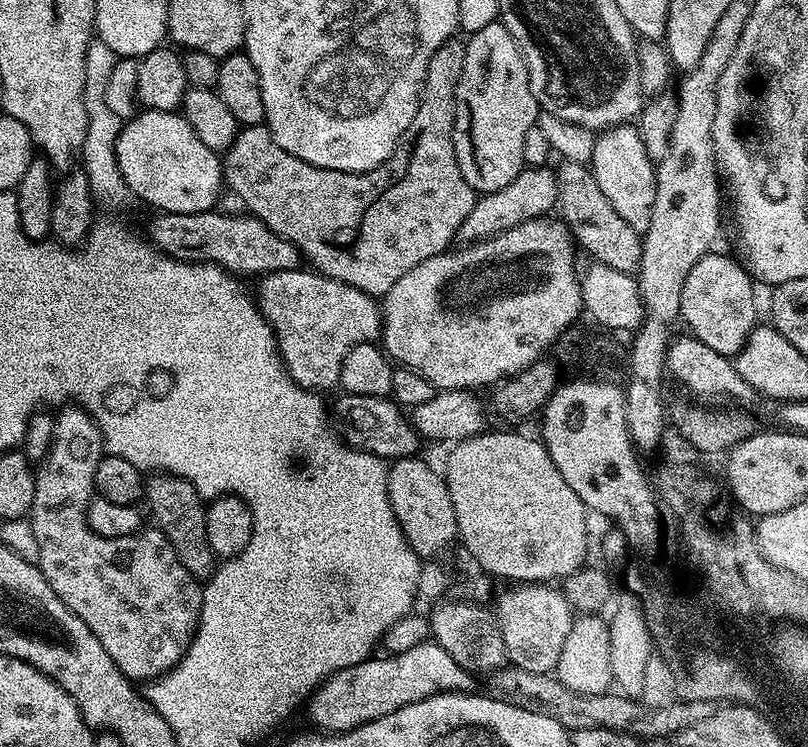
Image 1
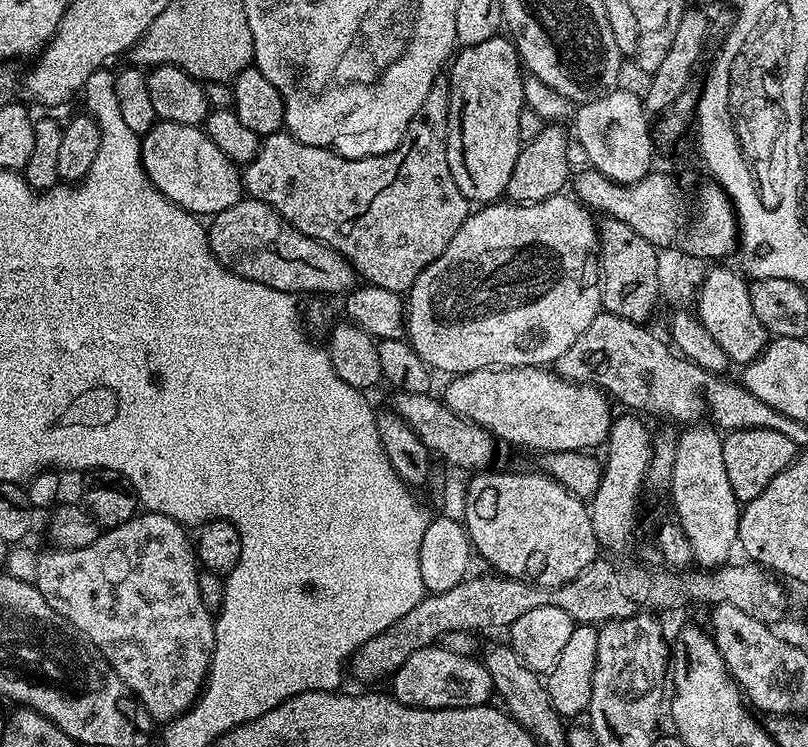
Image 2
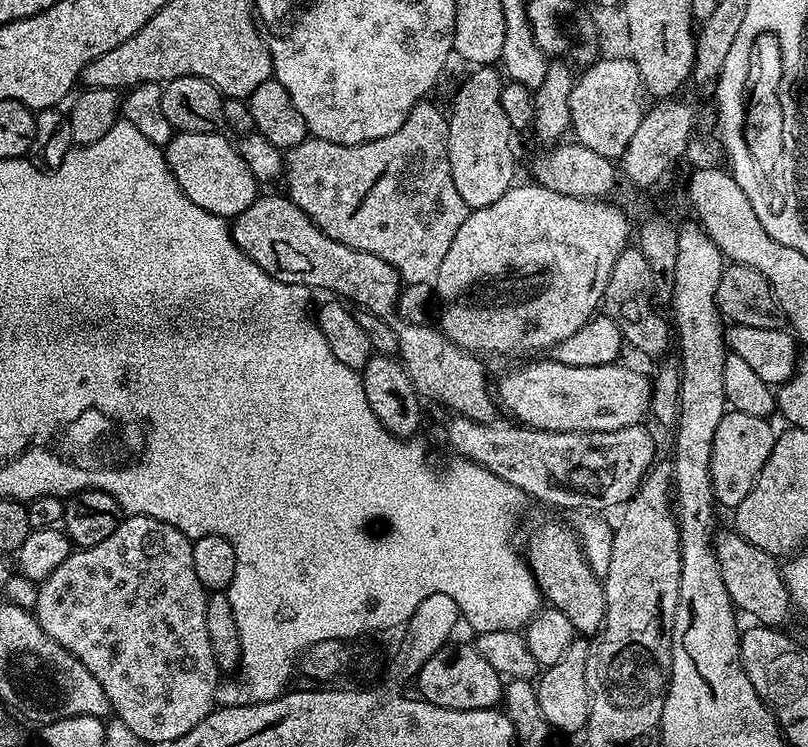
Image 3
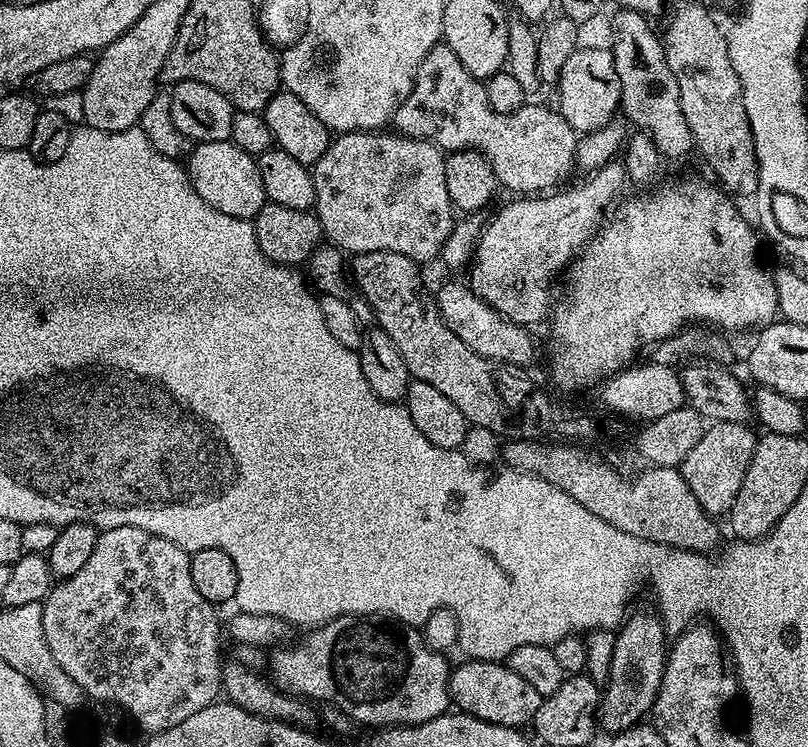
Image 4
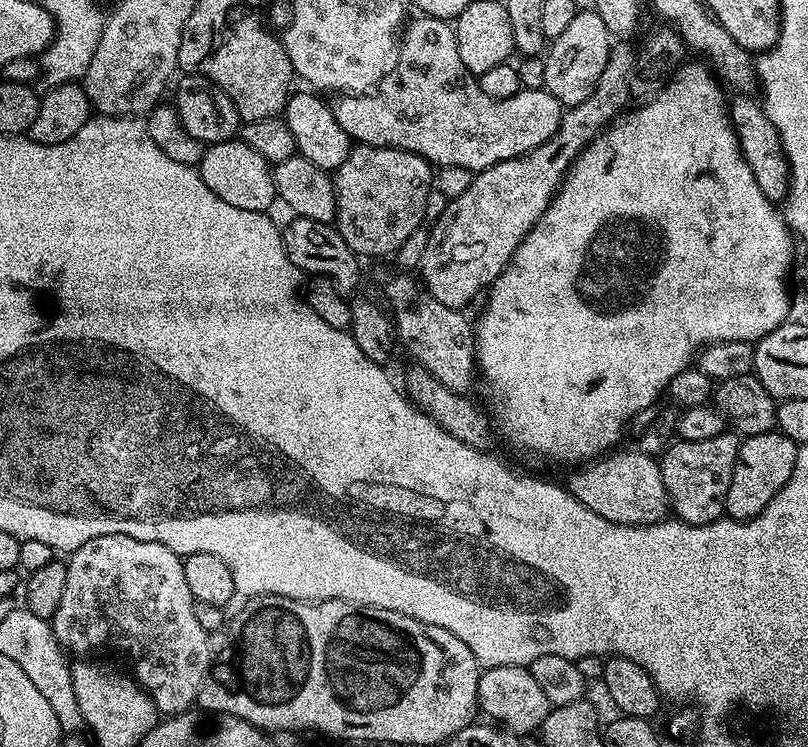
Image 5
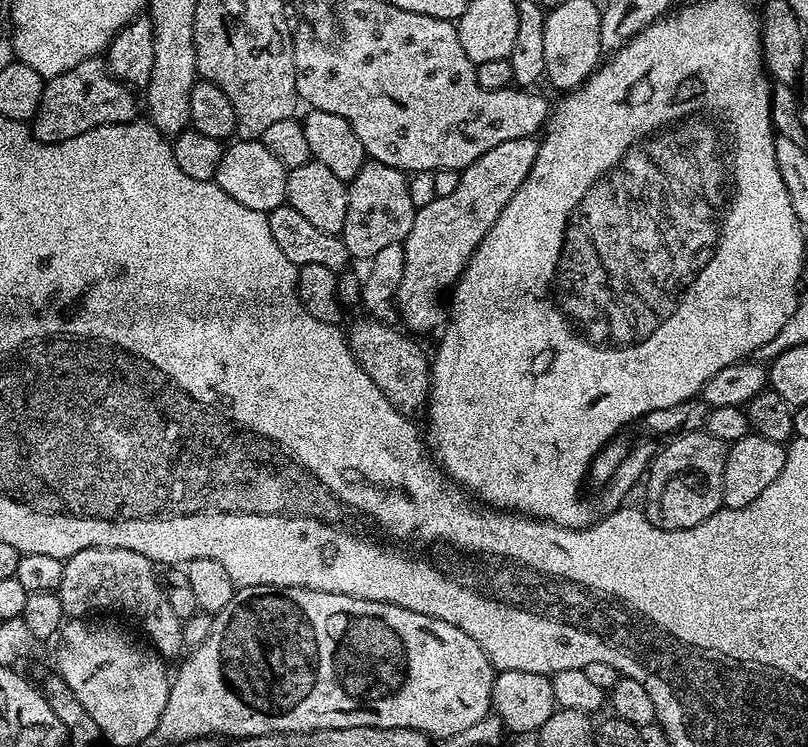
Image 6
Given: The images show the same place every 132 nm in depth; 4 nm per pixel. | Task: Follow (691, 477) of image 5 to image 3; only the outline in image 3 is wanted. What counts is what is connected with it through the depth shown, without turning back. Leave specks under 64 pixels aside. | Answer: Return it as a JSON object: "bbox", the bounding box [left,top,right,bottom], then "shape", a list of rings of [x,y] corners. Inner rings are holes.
{"bbox":[710,410,778,509],"shape":[[[735,410],[725,411],[722,422],[718,422],[718,430],[714,430],[713,445],[710,446],[710,482],[721,509],[736,509],[742,498],[750,494],[758,474],[762,474],[762,466],[766,466],[766,458],[770,458],[770,450],[774,450],[778,435],[777,429],[772,429],[768,423],[765,418],[754,418],[754,414]]]}

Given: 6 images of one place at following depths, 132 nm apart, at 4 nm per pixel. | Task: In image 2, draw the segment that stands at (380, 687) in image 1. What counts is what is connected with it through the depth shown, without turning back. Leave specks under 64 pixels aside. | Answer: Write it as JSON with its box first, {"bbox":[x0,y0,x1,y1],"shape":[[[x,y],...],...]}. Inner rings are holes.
{"bbox":[390,646,494,708],"shape":[[[431,646],[424,649],[419,649],[416,653],[411,654],[410,658],[398,667],[395,673],[390,677],[390,683],[392,683],[392,689],[390,689],[390,695],[392,699],[398,701],[399,704],[405,704],[407,708],[482,708],[489,703],[488,699],[493,699],[494,689],[490,682],[490,674],[486,670],[486,666],[479,659],[471,656],[463,656],[462,654],[453,654],[451,650],[439,646]]]}

